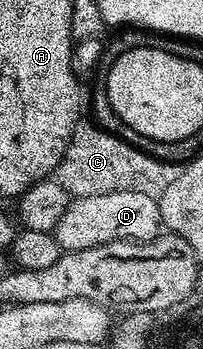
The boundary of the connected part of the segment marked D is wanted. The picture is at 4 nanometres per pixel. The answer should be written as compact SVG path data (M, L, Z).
M110 192L107 195L93 195L92 197L76 197L71 206L61 215L61 221L55 227L55 239L60 250L88 249L114 241L151 241L160 236L161 222L159 220L158 200L149 195L138 192Z

